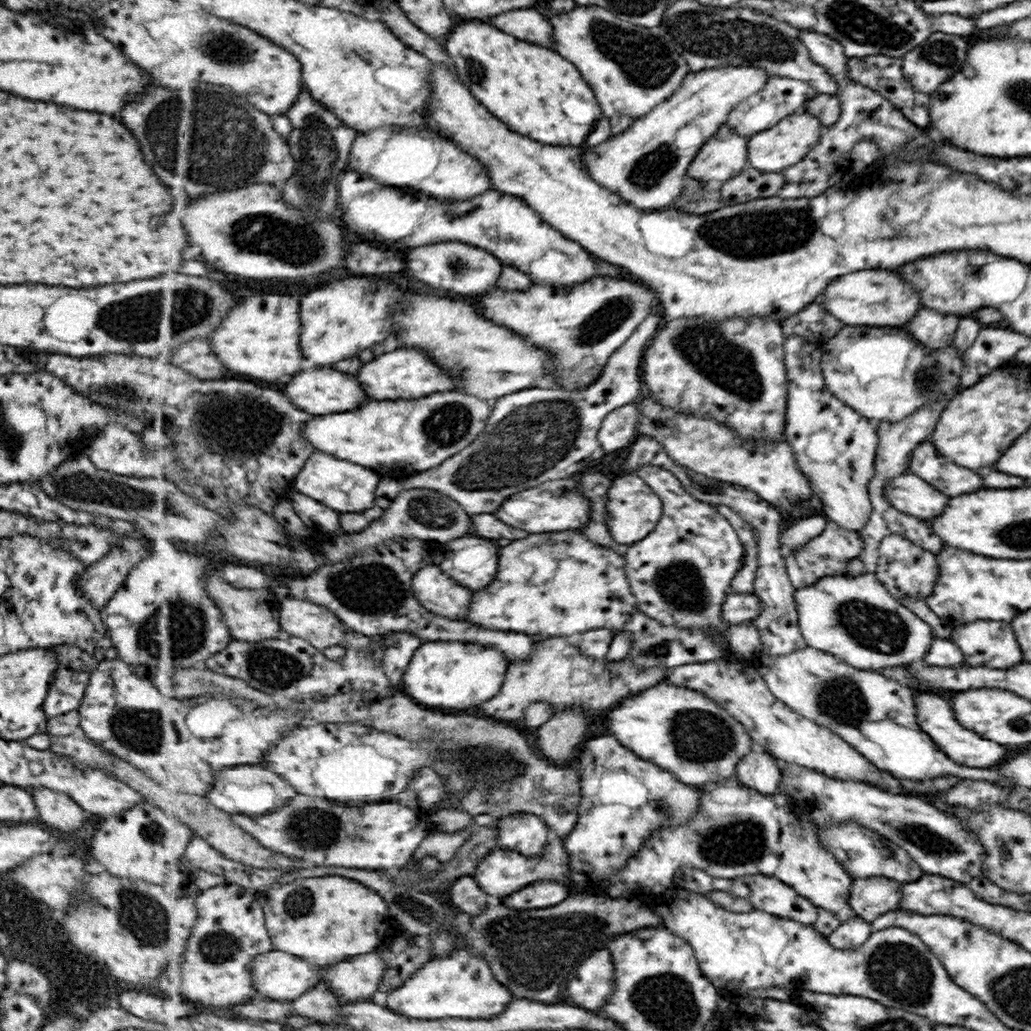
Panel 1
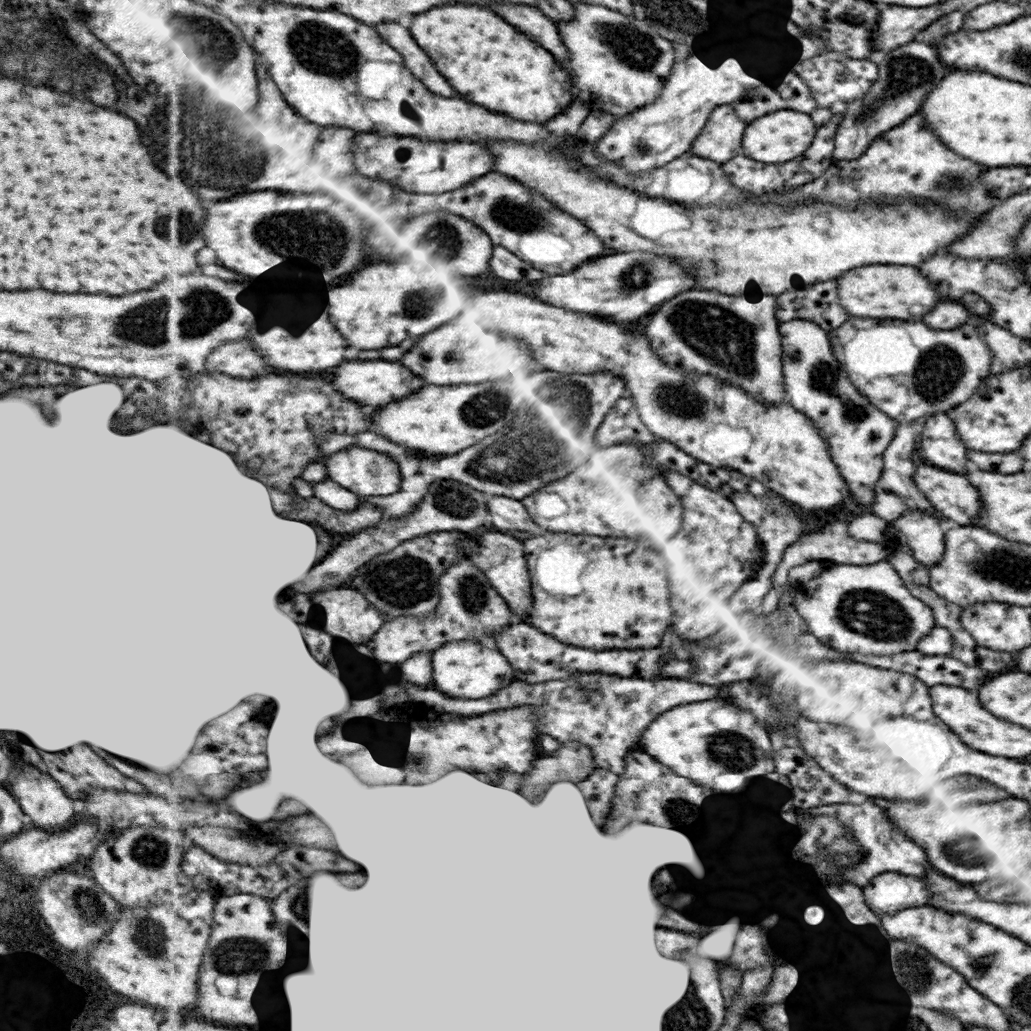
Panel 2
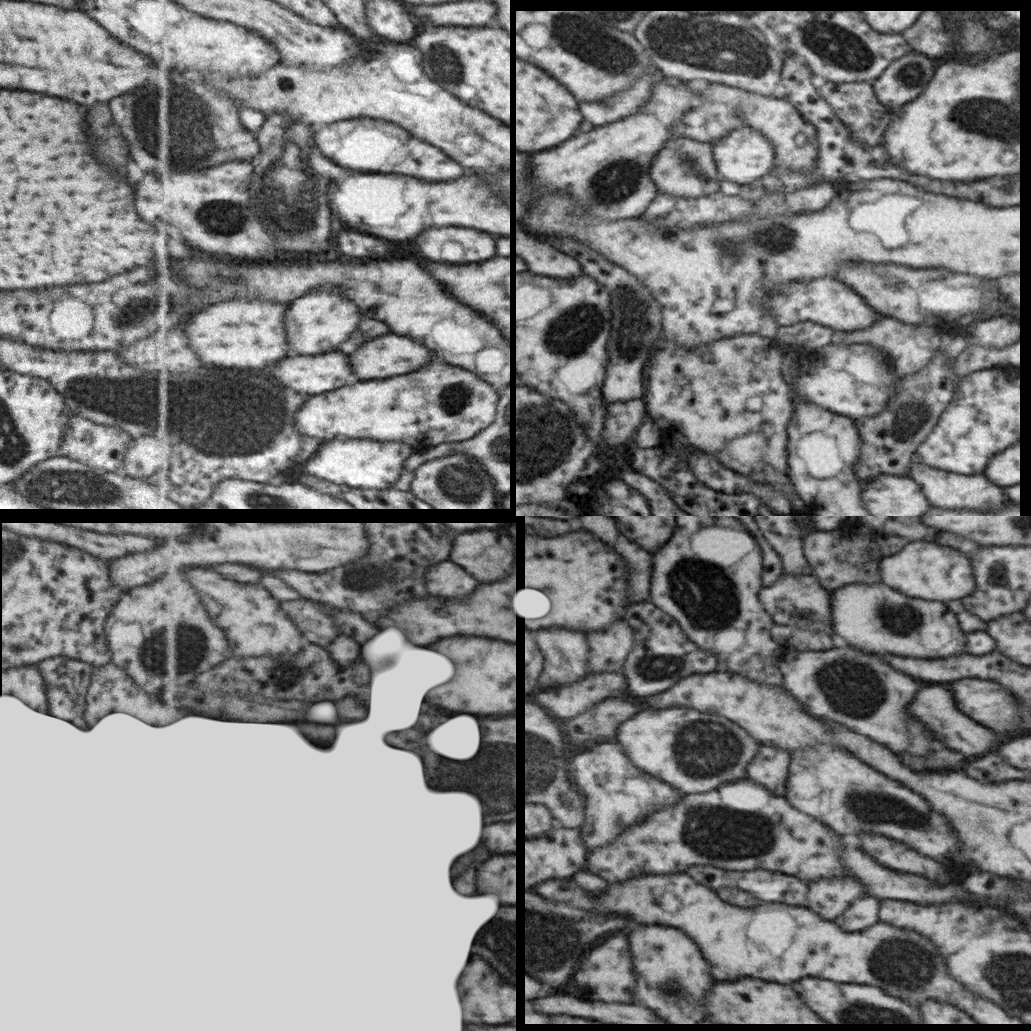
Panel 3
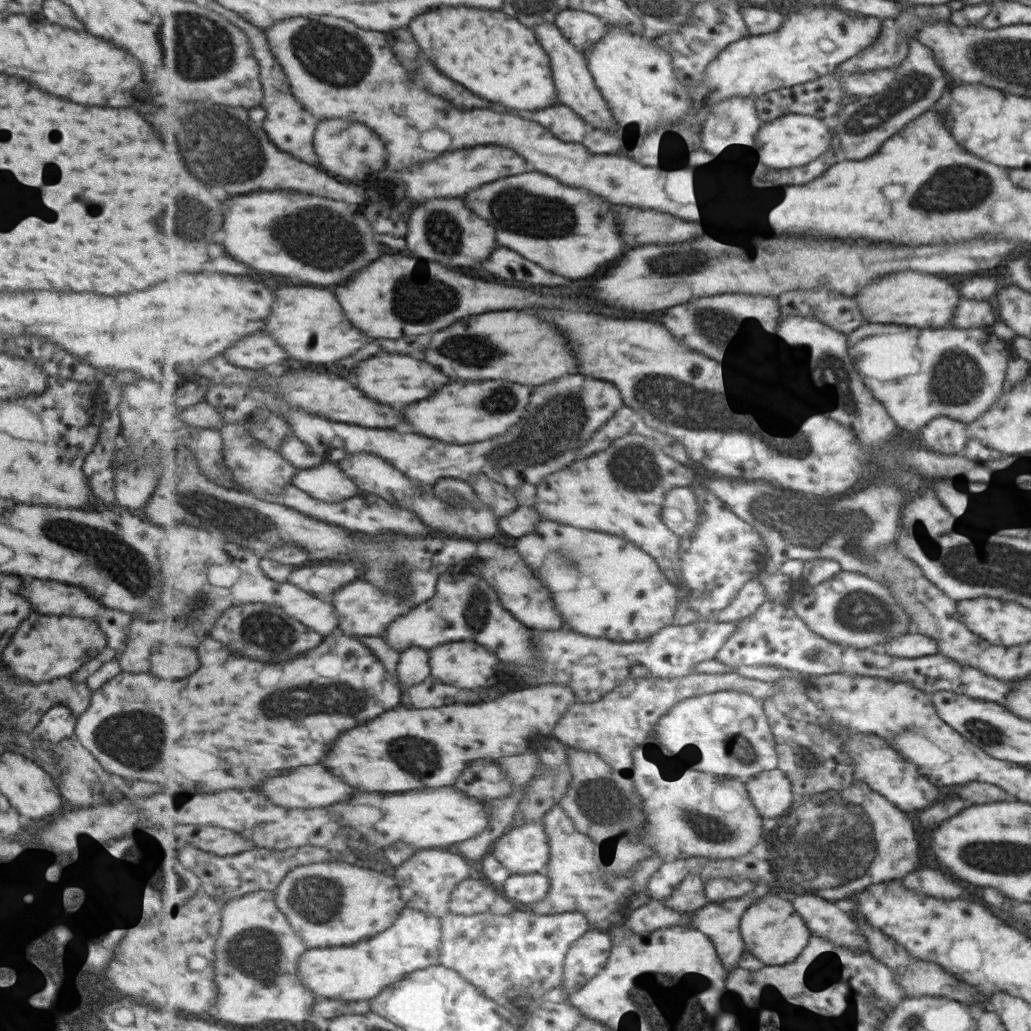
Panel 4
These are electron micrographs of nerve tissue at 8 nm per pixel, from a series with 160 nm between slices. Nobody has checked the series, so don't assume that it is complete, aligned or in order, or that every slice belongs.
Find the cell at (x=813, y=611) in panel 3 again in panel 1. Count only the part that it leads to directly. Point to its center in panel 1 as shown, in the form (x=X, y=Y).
(x=741, y=608)

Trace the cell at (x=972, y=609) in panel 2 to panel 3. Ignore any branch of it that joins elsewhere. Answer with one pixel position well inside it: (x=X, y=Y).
(x=1018, y=640)

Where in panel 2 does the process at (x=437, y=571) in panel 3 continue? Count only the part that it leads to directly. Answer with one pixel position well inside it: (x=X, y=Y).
(x=470, y=607)

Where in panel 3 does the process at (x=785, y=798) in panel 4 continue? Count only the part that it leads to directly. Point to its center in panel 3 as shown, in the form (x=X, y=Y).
(x=771, y=767)

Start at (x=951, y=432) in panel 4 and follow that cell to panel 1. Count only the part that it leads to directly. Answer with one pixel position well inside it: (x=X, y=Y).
(x=953, y=480)

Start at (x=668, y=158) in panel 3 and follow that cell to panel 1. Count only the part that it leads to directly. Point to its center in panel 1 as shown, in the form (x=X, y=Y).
(x=724, y=156)

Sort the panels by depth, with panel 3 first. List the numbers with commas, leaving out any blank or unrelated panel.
3, 1, 2, 4

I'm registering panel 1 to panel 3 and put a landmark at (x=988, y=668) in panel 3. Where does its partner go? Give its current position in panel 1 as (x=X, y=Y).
(x=966, y=683)

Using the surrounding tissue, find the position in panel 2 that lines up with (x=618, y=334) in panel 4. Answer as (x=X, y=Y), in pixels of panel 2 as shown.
(x=614, y=330)

